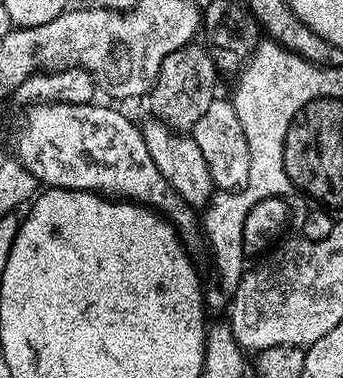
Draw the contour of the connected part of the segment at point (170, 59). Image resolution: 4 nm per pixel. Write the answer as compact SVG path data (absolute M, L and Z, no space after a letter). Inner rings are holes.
M189 44L178 48L170 52L166 60L162 60L162 68L146 98L146 102L152 105L151 117L157 118L173 132L190 132L194 124L198 124L198 119L205 114L206 108L210 108L210 104L218 98L218 71L212 63L212 55L203 45L196 45Z

